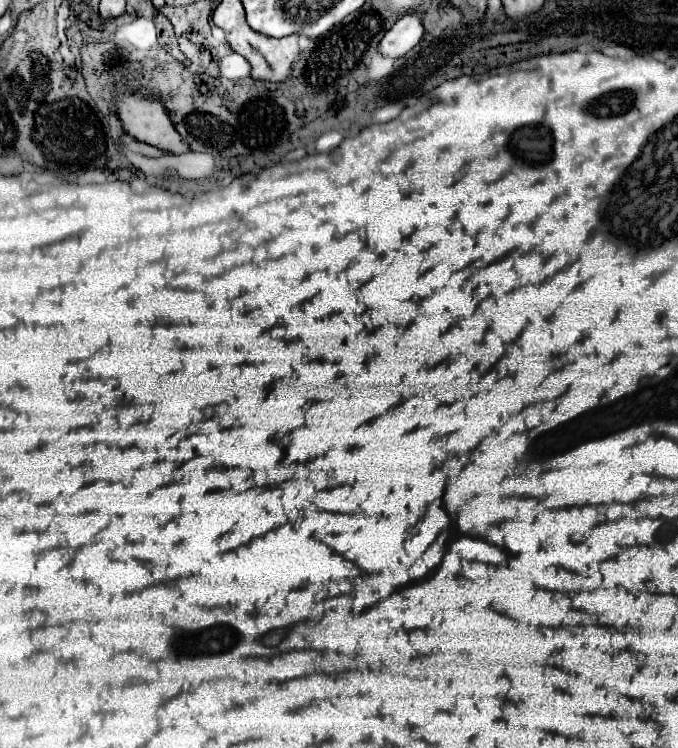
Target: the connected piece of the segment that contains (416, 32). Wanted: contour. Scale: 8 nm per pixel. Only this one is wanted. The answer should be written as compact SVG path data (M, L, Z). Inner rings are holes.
M420 14L402 16L380 40L378 52L388 58L400 58L410 52L424 36Z

